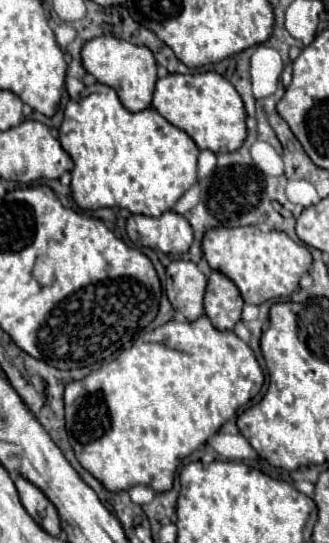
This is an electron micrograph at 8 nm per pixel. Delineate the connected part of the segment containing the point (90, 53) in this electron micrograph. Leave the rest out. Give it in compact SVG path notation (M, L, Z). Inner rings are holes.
M99 36L99 38L89 40L83 46L81 60L83 60L83 68L91 76L95 76L101 84L111 86L117 92L121 104L129 112L141 112L151 106L153 88L157 82L157 64L155 64L155 58L149 48L135 46L135 44L119 40L115 36Z

